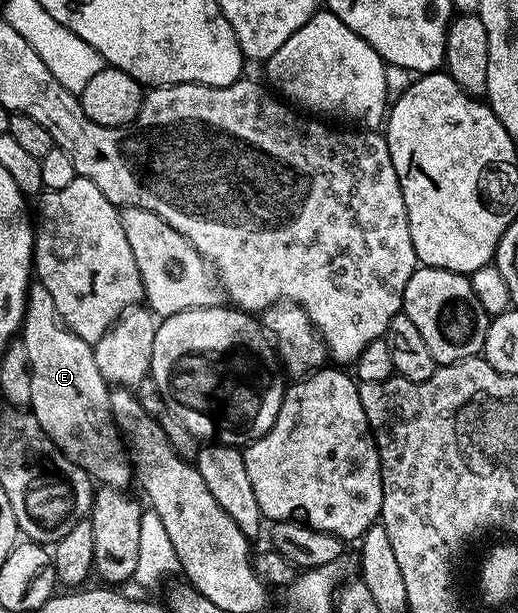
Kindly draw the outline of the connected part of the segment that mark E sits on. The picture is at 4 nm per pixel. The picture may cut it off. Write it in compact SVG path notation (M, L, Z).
M34 282L29 288L29 300L25 303L25 320L21 323L19 332L20 342L25 344L27 349L27 361L31 365L31 401L29 407L32 410L34 417L39 421L41 428L51 437L51 441L56 447L61 450L62 455L66 455L72 463L77 463L83 470L88 473L98 484L107 487L128 488L131 483L131 464L126 448L123 446L123 440L113 424L113 414L109 408L109 392L110 384L105 382L103 373L99 373L99 365L95 365L95 353L93 352L93 344L83 341L83 337L75 337L75 333L71 333L71 329L65 327L65 322L59 317L59 309L55 309L55 300L51 297L51 293L47 293L47 289L43 289L43 285L39 282Z

